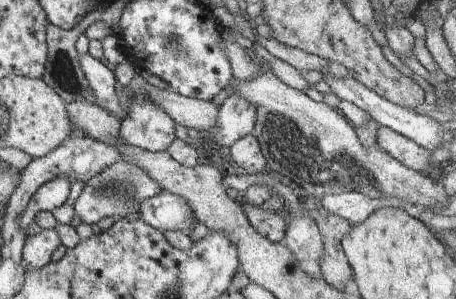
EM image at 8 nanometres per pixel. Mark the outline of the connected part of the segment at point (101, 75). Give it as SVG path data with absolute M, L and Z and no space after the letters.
M88 52L80 56L79 62L93 89L97 104L119 118L125 118L128 110L121 106L117 97L120 86L113 68L93 58Z

